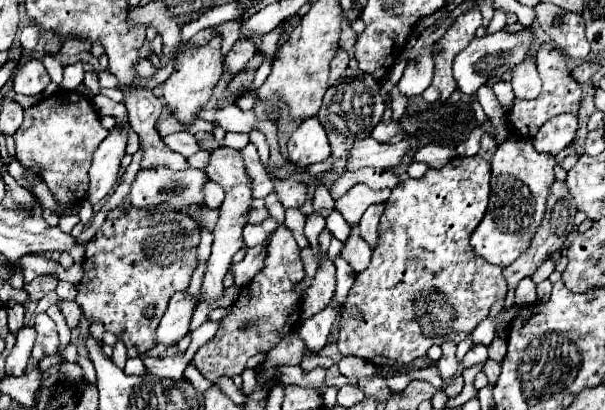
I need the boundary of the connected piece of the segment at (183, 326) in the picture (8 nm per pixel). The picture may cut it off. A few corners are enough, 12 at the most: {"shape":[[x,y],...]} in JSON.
{"shape":[[172,295],[156,331],[160,345],[176,345],[190,333],[196,299]]}

